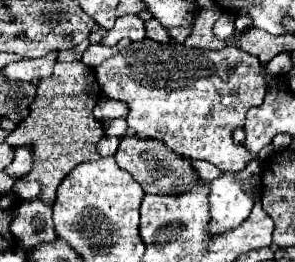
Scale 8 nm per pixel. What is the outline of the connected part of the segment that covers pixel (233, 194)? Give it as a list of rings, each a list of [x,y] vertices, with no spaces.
[[[252,159],[240,173],[222,173],[210,183],[210,233],[220,235],[236,229],[250,215],[254,201],[242,191],[242,181],[258,175],[260,161]]]

